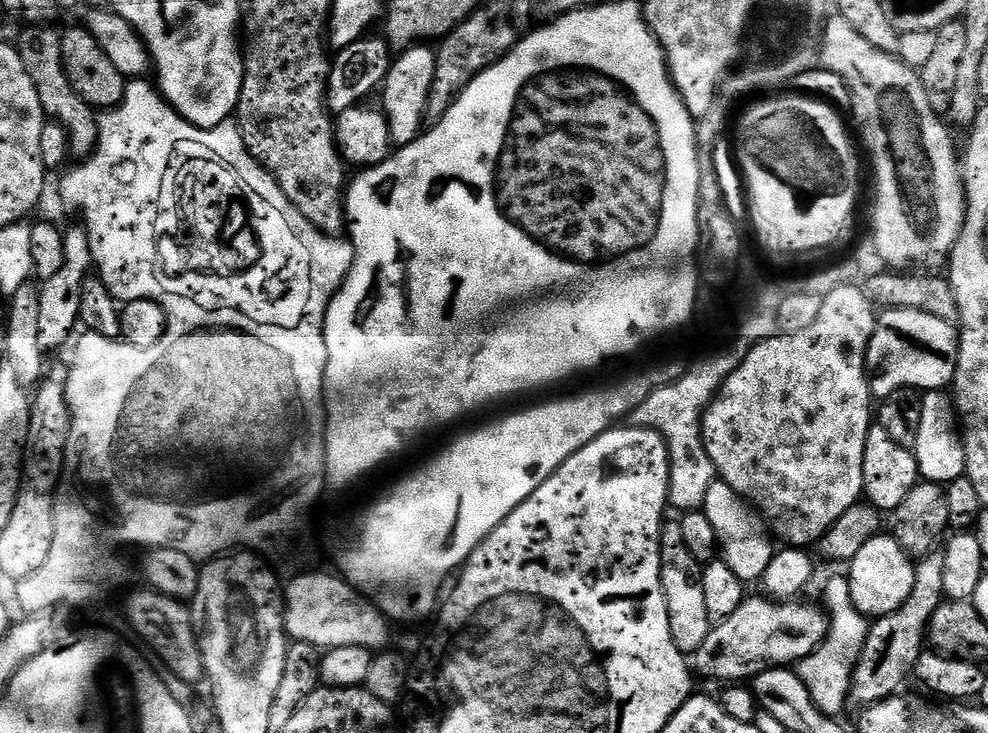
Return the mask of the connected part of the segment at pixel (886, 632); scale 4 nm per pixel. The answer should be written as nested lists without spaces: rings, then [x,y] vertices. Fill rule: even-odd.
[[[943,551],[928,552],[925,556],[919,557],[915,561],[915,565],[914,590],[910,590],[910,598],[906,598],[906,602],[902,602],[902,606],[898,610],[871,621],[866,634],[866,642],[862,646],[862,654],[858,658],[856,669],[852,675],[852,688],[848,692],[849,701],[853,705],[856,703],[857,709],[869,708],[871,704],[877,704],[879,700],[887,700],[889,696],[897,695],[903,689],[900,687],[907,682],[908,676],[910,680],[910,677],[915,673],[918,658],[921,652],[925,651],[928,622],[934,614],[934,610],[938,610],[938,606],[943,604],[946,599],[942,586],[942,577],[946,574]]]

